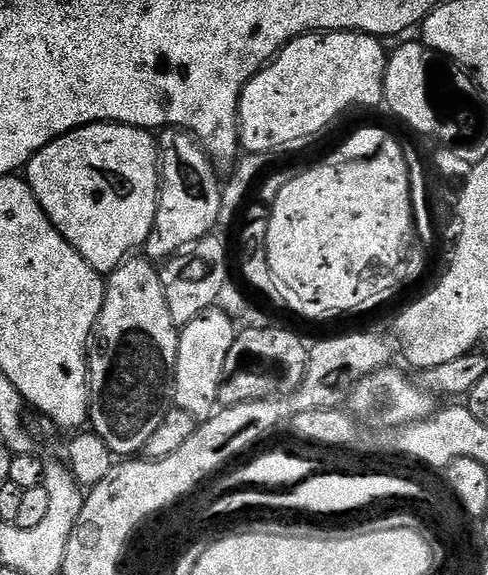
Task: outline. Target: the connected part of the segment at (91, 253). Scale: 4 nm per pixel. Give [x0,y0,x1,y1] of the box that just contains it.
[24,121,160,275]

